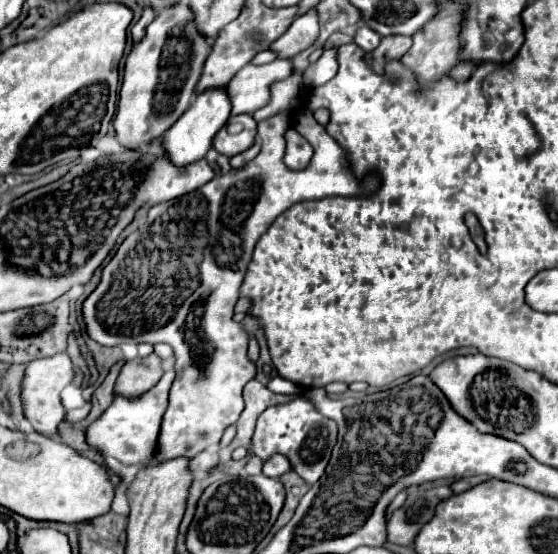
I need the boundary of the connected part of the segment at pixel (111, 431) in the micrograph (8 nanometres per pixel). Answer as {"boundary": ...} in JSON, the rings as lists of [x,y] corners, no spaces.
{"boundary":[[[169,366],[159,380],[159,384],[145,394],[145,398],[137,398],[137,402],[129,402],[127,398],[115,398],[113,404],[87,428],[85,442],[95,448],[103,458],[115,458],[125,466],[145,466],[153,460],[153,448],[157,444],[157,436],[161,430],[161,420],[167,410],[169,388],[175,378],[175,370]]]}

